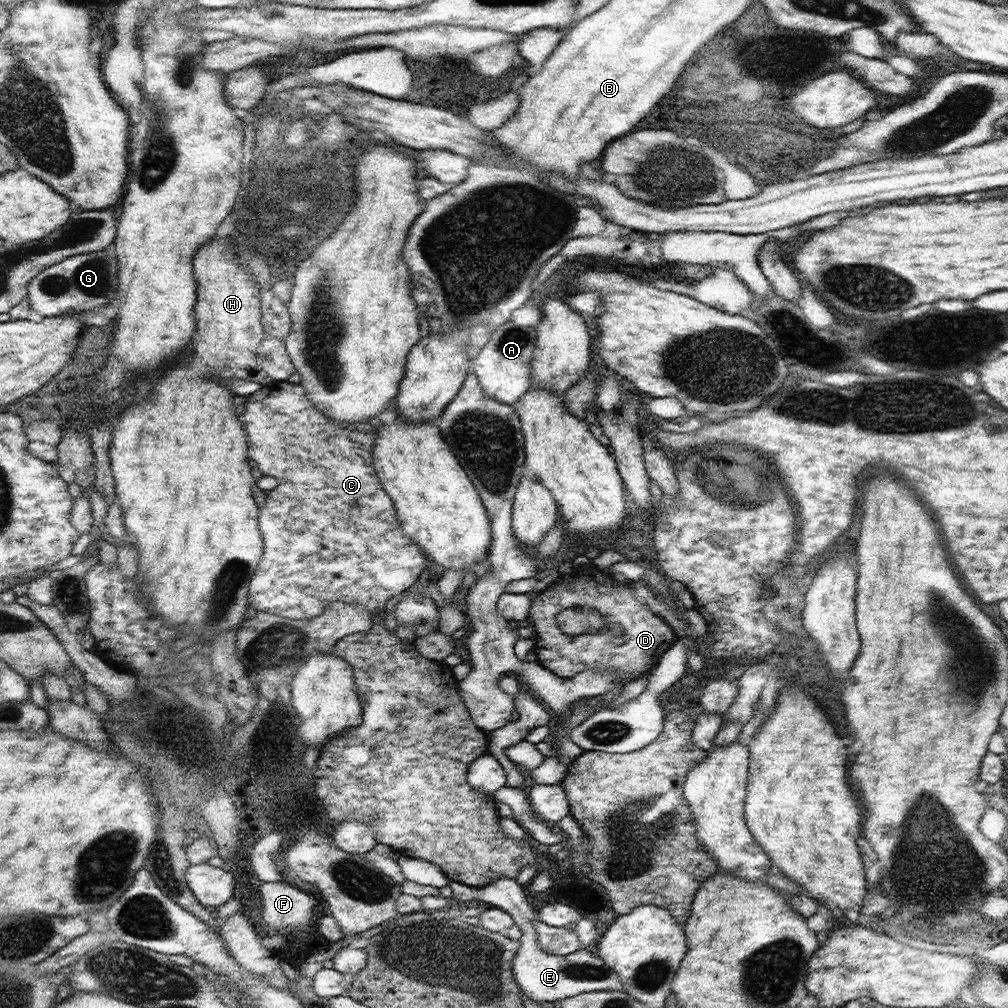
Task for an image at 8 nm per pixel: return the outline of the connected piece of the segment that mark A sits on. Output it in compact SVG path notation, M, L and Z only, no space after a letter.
M511 320L497 326L480 354L471 362L470 369L477 375L481 387L490 398L515 406L519 398L531 388L532 358L536 343L535 327L518 325Z

